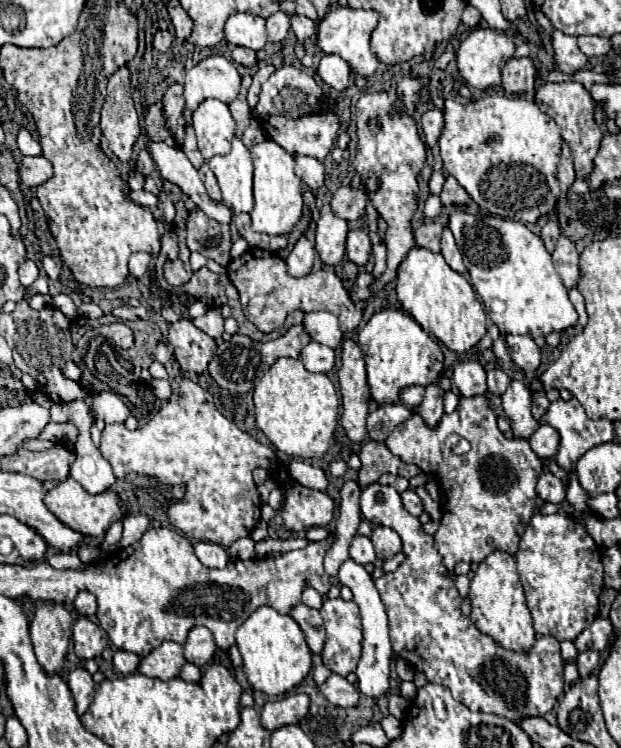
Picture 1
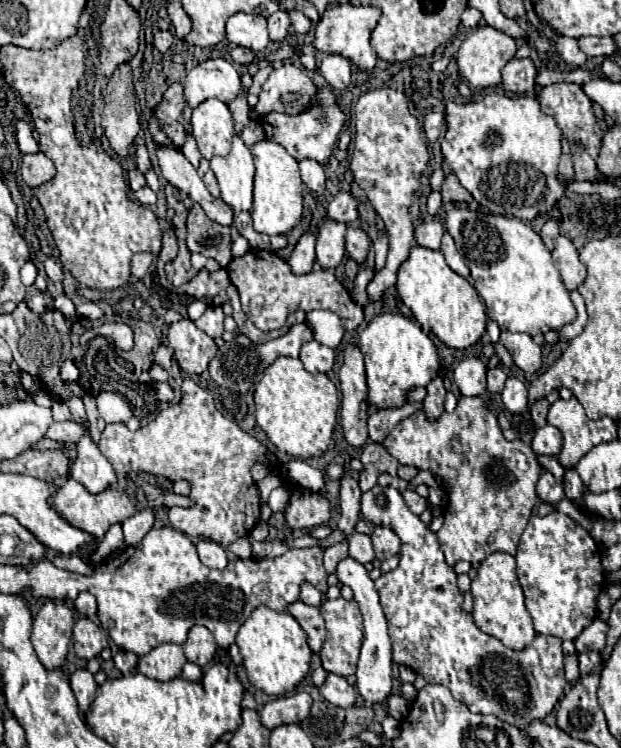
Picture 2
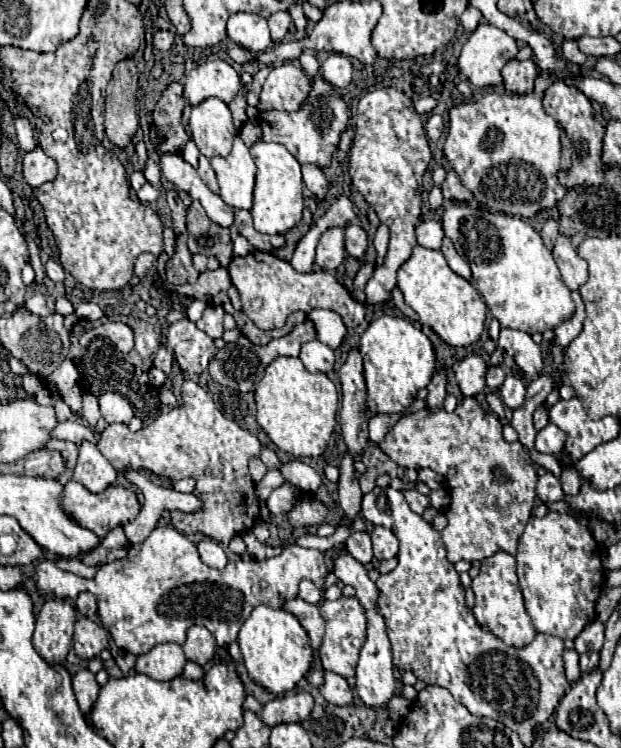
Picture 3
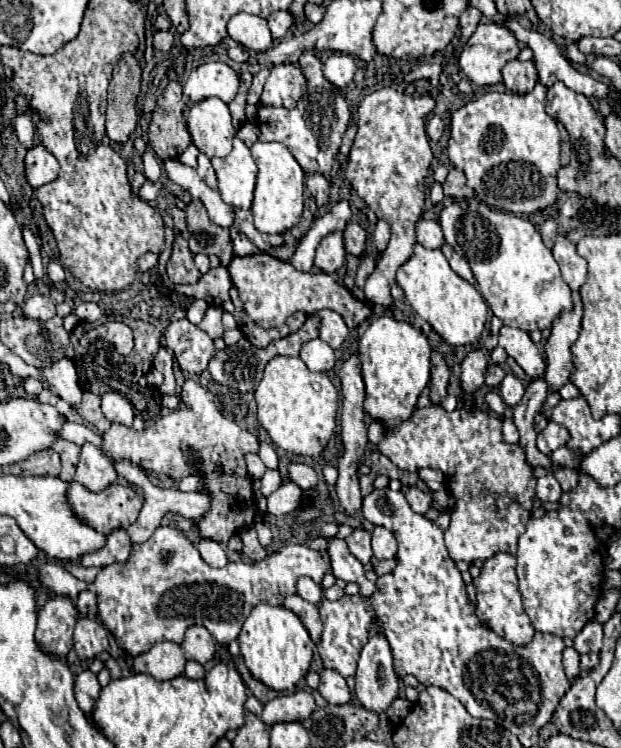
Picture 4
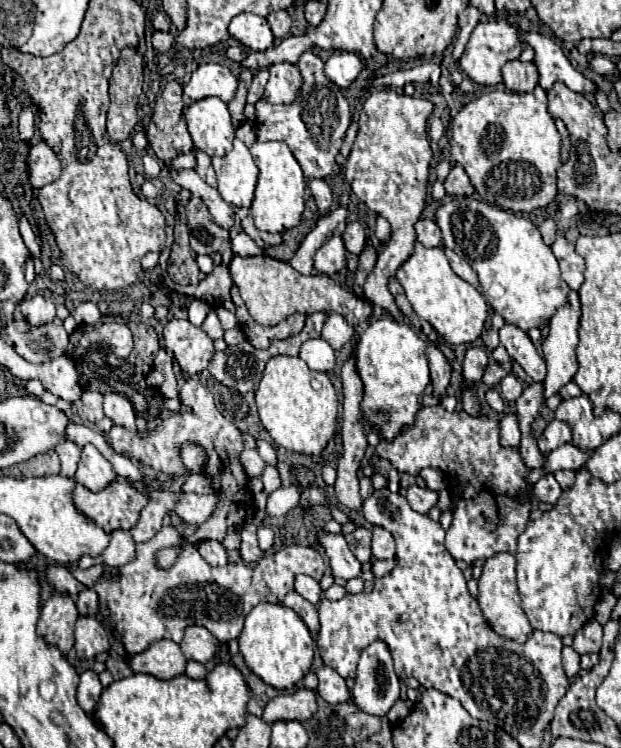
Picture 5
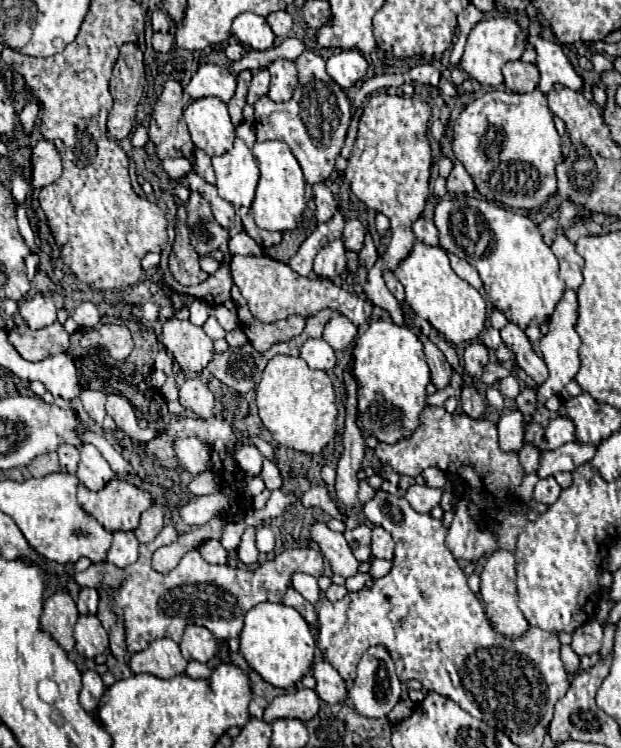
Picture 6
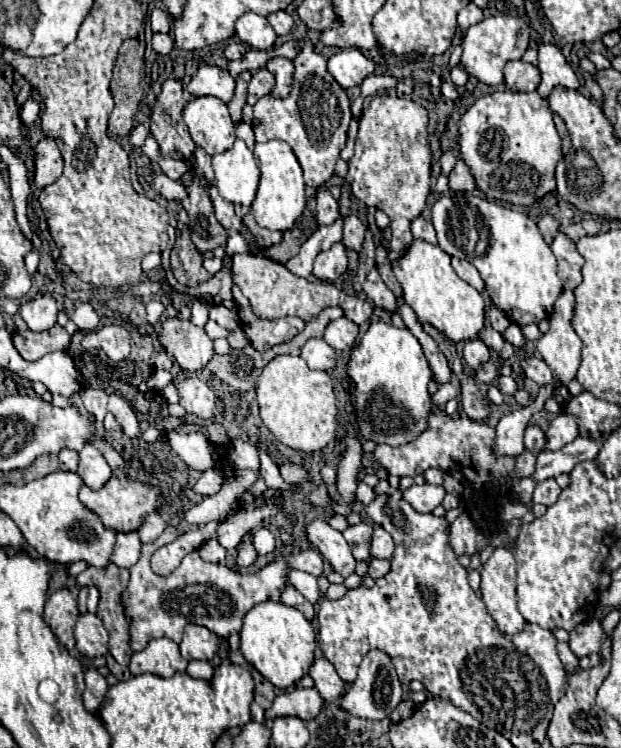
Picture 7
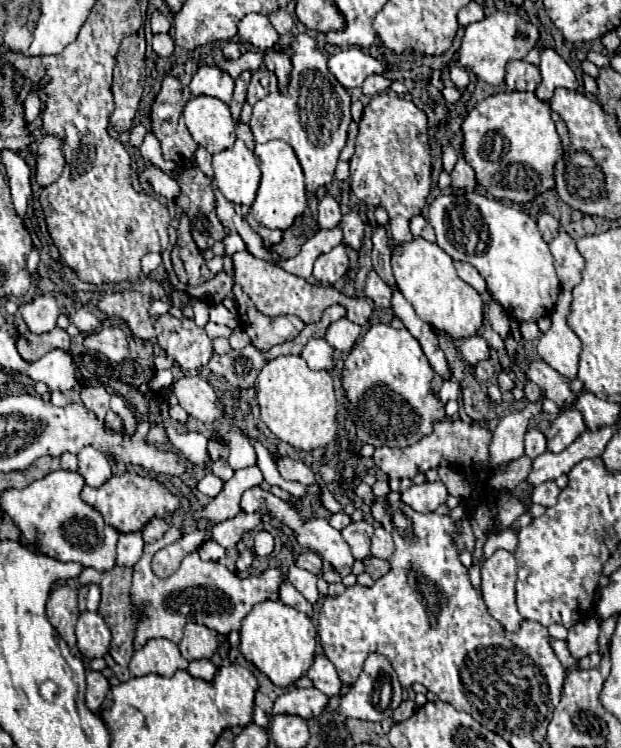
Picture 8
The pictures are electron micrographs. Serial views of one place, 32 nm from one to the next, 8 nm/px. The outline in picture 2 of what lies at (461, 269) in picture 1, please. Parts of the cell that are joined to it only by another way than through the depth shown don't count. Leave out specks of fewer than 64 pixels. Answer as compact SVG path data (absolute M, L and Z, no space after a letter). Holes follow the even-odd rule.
M444 232L444 238L442 238L442 254L444 254L444 258L446 258L446 264L448 264L454 272L458 272L458 274L464 276L466 280L470 280L470 270L468 270L468 266L464 264L464 258L462 258L460 252L456 250L454 240L452 240L452 236L450 236L448 232Z

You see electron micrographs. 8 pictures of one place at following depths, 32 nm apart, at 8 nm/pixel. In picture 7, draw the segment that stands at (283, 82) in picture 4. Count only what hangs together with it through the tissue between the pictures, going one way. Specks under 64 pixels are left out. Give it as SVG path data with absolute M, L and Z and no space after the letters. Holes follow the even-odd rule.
M272 58L266 66L274 74L274 88L272 96L284 98L290 94L292 88L292 76L294 76L294 64L288 58Z

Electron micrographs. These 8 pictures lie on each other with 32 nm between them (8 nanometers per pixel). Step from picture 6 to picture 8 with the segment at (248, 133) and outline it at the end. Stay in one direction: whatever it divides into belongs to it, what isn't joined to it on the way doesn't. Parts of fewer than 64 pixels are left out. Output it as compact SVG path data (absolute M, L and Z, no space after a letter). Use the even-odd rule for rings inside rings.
M238 122L238 126L236 126L236 136L238 136L240 140L244 140L244 142L246 142L246 146L248 146L250 150L254 148L254 136L252 136L252 130L250 130L250 126L248 126L248 124Z

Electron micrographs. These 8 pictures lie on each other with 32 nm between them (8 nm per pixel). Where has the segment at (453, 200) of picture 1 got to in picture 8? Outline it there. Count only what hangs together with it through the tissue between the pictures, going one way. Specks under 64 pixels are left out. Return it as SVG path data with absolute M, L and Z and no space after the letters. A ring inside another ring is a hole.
M460 156L454 170L450 172L450 178L452 178L452 188L456 190L474 190L476 188L476 176L474 176L474 170L470 168L470 164Z

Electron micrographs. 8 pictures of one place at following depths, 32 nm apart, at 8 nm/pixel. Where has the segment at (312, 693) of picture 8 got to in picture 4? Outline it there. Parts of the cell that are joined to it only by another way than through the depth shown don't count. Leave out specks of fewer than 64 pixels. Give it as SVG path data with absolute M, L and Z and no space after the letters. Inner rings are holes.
M300 690L296 694L290 694L290 696L284 694L270 700L264 706L264 712L260 718L268 726L276 722L302 722L314 712L314 708L316 708L314 696L306 690Z

